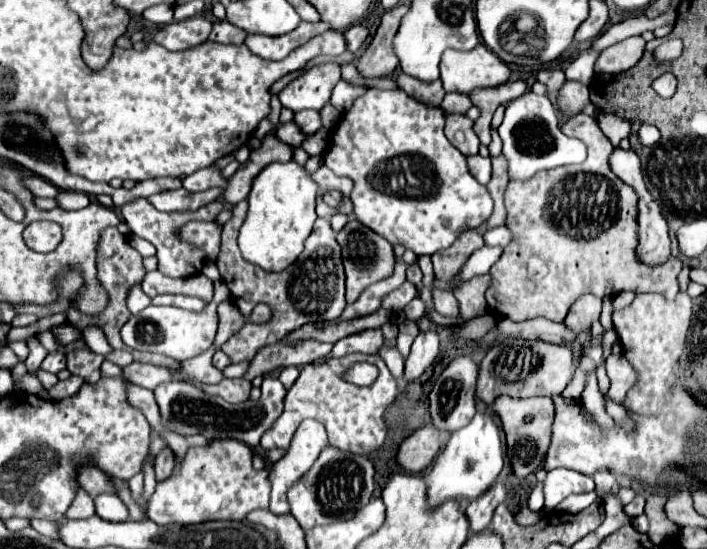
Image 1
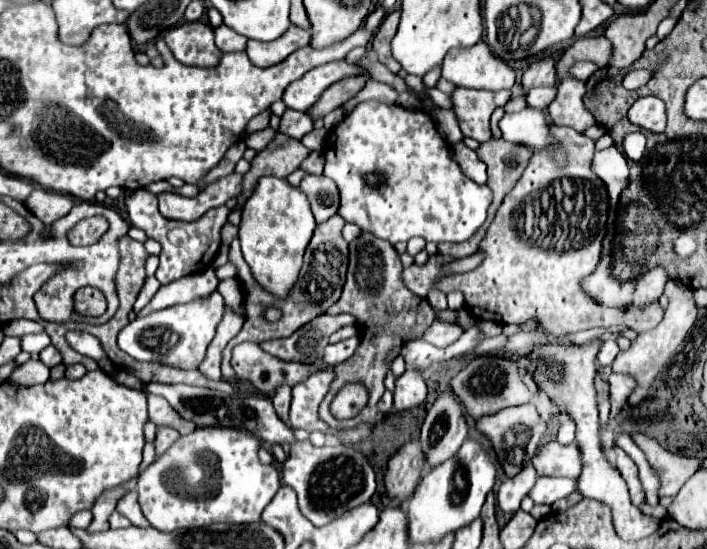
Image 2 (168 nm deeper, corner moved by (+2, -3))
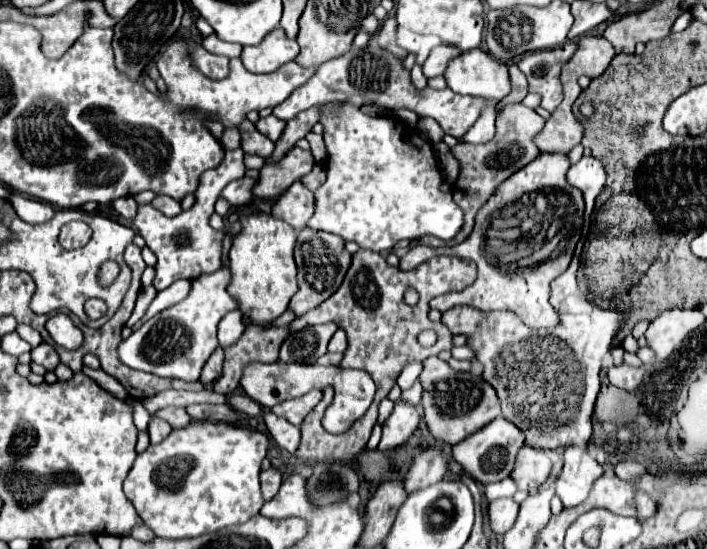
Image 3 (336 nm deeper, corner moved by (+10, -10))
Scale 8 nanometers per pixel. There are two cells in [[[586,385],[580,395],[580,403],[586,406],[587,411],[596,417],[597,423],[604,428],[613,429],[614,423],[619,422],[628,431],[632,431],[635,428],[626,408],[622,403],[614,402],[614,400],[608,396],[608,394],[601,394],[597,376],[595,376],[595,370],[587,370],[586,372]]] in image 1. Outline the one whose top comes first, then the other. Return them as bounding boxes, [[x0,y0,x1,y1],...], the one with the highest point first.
[[580,370,614,429],[604,394,635,431]]

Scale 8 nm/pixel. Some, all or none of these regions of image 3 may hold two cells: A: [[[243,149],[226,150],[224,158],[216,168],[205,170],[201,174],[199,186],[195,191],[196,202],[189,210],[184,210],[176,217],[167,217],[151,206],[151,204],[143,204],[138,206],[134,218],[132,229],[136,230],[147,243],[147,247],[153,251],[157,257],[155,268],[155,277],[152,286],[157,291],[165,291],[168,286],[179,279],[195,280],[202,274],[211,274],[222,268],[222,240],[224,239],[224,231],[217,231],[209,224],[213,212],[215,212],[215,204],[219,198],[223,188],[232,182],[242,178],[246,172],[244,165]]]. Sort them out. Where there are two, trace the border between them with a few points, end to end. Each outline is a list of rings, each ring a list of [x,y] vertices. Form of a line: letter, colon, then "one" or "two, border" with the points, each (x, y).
A: one

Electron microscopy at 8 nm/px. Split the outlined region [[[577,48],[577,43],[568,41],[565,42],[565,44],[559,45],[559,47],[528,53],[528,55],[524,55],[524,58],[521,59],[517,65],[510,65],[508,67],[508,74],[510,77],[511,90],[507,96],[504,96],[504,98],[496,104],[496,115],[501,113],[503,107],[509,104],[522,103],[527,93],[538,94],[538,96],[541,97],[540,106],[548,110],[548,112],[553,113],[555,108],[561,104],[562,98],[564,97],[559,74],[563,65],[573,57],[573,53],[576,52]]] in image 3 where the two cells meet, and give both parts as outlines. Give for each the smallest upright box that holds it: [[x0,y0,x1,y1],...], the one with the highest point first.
[[517,41,577,113],[496,65,528,115]]

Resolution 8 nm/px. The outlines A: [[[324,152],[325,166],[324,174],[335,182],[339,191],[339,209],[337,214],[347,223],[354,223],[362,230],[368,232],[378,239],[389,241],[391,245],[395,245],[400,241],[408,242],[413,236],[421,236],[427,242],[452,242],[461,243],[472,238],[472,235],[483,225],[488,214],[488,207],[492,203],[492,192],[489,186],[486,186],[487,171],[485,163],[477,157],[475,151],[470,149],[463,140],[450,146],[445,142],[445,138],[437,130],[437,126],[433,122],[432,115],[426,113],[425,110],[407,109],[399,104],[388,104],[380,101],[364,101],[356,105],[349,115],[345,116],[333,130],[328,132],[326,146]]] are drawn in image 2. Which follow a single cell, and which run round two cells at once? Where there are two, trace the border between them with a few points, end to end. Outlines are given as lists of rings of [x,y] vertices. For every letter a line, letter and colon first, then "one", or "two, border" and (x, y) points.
A: two, border (450, 146), (451, 155), (460, 170), (475, 182), (485, 184)

